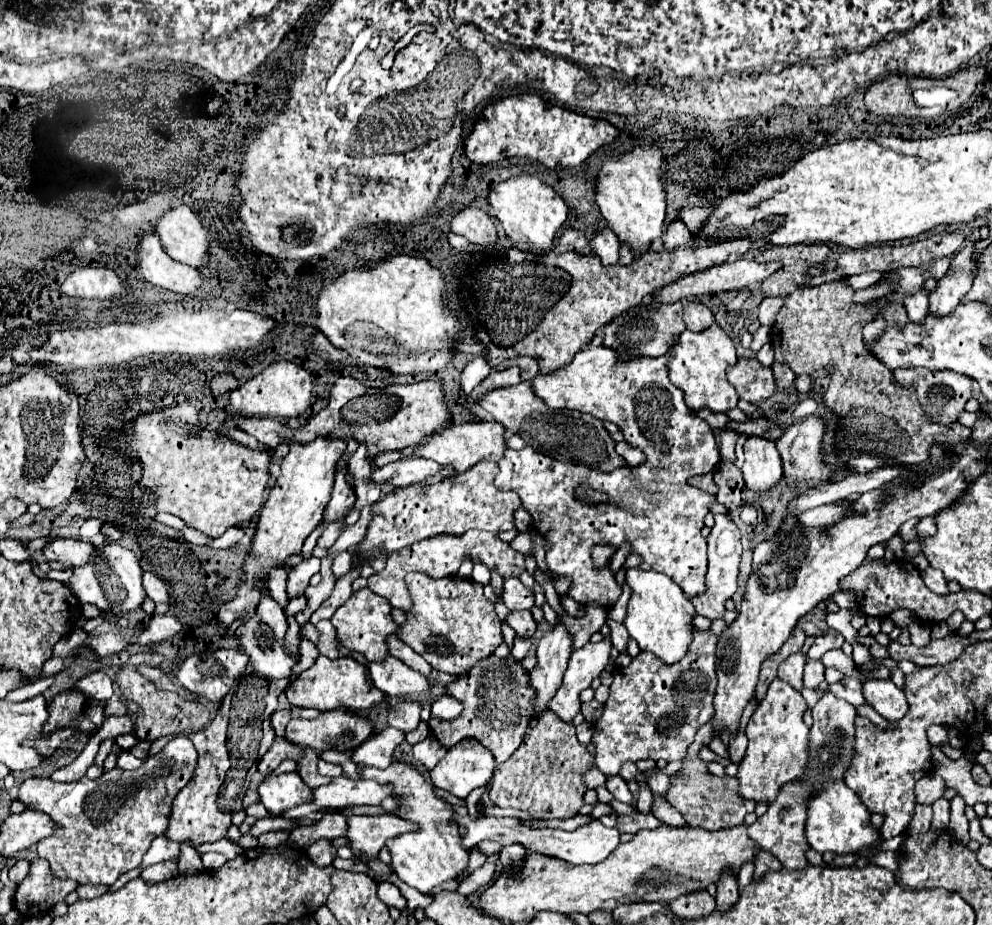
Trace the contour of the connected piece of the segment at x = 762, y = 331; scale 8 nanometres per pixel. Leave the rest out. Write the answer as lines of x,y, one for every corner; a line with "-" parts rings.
760,326
760,328
752,335
753,342
750,346
753,352
758,352
761,347
771,341
772,328
768,326

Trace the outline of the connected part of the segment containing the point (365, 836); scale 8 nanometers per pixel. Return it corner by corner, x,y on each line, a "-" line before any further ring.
376,815
376,817
348,817
348,841
350,849
366,853
368,857
378,857
378,851
390,837
418,831
420,827
398,815

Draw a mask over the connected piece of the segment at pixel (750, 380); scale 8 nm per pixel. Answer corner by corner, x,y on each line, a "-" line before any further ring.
738,359
728,371
728,381
736,387
738,397
750,403
762,403
776,391
770,367
762,367
756,359

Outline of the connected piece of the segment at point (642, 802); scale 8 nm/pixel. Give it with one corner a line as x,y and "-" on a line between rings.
638,773
638,775
636,775
636,781
638,781
638,785
640,785
640,797
638,797
636,809
638,809
640,813
652,813
652,795
650,795
648,783
644,781
644,773

